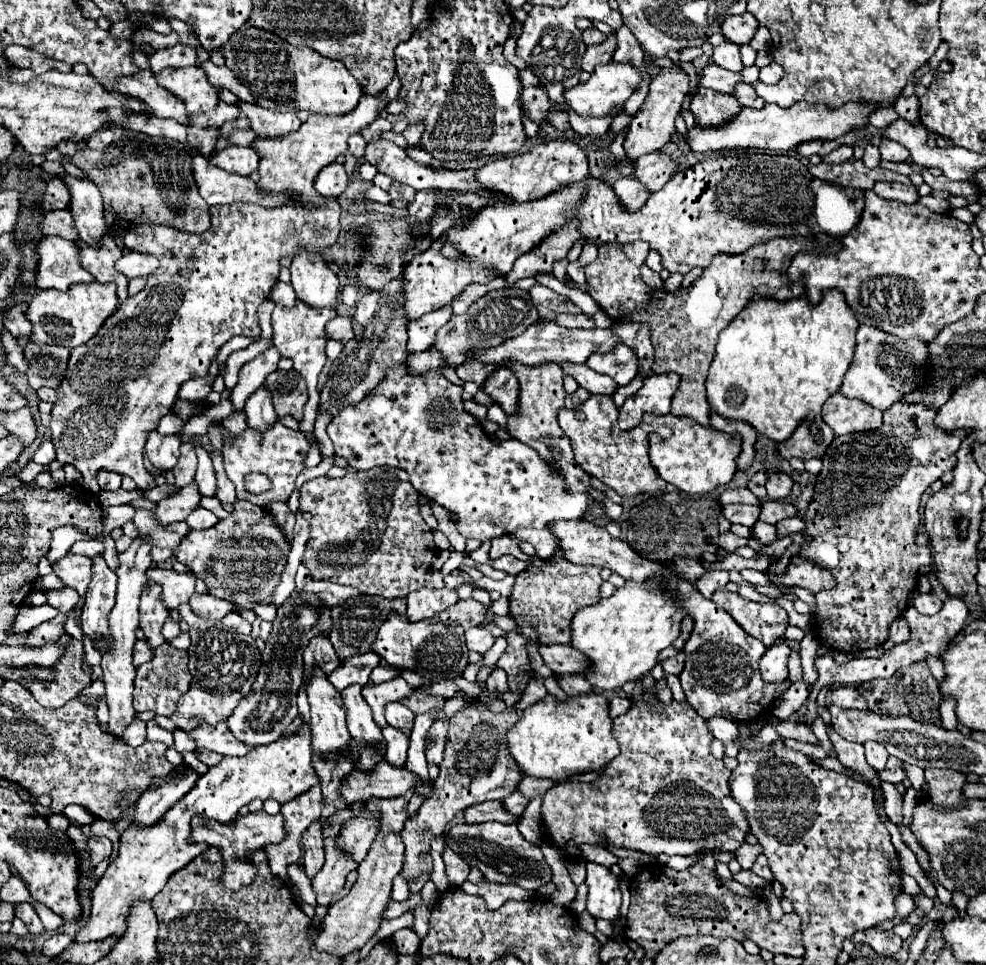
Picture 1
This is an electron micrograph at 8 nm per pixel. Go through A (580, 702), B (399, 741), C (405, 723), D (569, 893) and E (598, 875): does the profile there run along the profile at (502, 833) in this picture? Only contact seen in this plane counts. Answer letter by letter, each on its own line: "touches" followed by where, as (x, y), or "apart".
A: apart
B: apart
C: apart
D: touches (546, 863)
E: apart

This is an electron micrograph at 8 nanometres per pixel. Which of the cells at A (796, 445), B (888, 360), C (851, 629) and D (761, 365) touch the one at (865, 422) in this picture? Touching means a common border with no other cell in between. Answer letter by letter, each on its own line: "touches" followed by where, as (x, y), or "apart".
A: touches (827, 424)
B: touches (861, 400)
C: touches (865, 430)
D: touches (827, 400)

